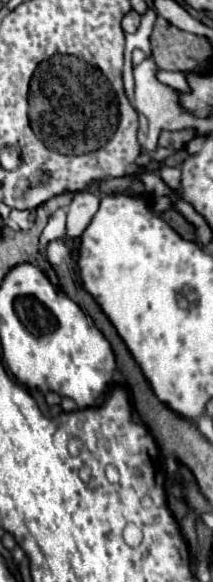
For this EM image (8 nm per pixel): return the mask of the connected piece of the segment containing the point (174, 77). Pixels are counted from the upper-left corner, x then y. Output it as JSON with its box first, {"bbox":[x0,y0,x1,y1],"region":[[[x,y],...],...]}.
{"bbox":[157,70,190,93],"region":[[[160,70],[157,73],[157,78],[163,84],[166,84],[176,90],[179,90],[183,93],[189,93],[190,87],[186,82],[184,75],[180,72],[171,72]]]}

